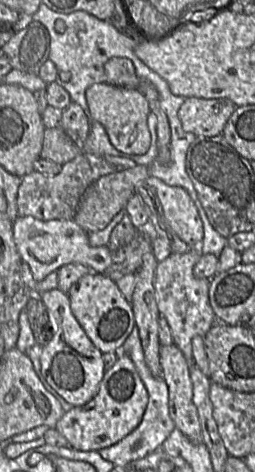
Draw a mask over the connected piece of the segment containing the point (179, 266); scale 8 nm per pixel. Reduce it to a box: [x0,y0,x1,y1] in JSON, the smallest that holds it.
[154,247,217,365]

